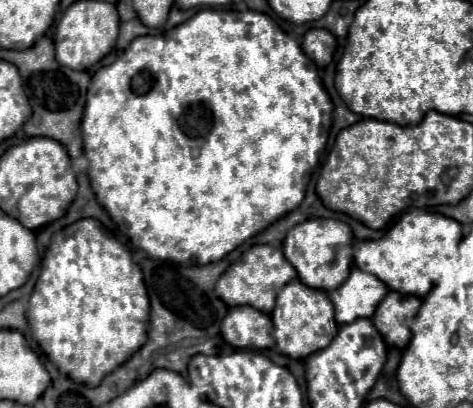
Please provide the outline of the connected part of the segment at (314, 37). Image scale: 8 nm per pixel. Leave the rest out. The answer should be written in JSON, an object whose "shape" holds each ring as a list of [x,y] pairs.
{"shape":[[[309,29],[301,47],[317,63],[317,67],[327,67],[335,53],[335,35],[327,29]]]}

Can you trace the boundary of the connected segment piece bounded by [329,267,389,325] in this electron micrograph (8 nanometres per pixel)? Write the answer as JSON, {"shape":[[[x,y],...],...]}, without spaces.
{"shape":[[[353,267],[347,281],[329,293],[329,299],[335,305],[335,321],[343,325],[359,317],[371,317],[387,291],[389,289],[383,281],[371,277],[371,273],[363,273],[359,267]]]}

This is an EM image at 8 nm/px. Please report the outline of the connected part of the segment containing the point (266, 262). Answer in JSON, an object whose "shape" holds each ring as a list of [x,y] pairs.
{"shape":[[[255,245],[247,253],[243,253],[243,257],[221,275],[221,279],[215,285],[215,293],[219,293],[219,297],[229,307],[251,305],[263,313],[271,313],[271,309],[275,307],[275,297],[279,289],[295,277],[297,277],[295,267],[283,257],[283,251],[279,247]]]}

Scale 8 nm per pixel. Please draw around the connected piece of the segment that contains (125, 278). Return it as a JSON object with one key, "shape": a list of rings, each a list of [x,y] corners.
{"shape":[[[79,219],[51,237],[41,263],[41,275],[29,299],[29,323],[39,347],[59,371],[77,383],[95,387],[147,341],[149,297],[141,267],[133,263],[129,249],[109,235],[97,219]]]}

